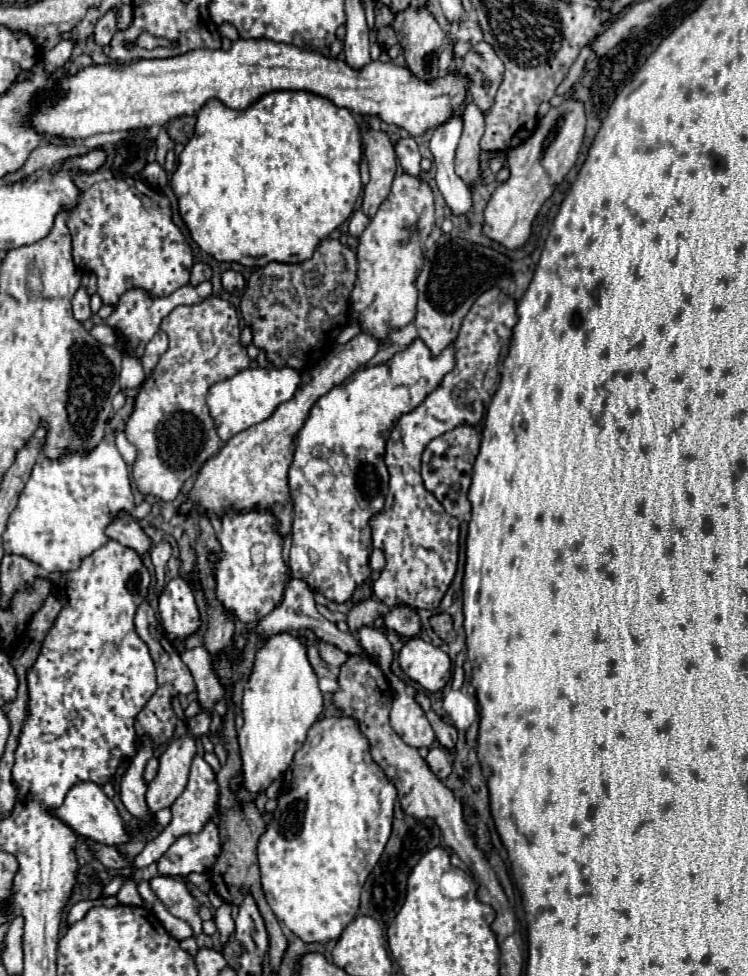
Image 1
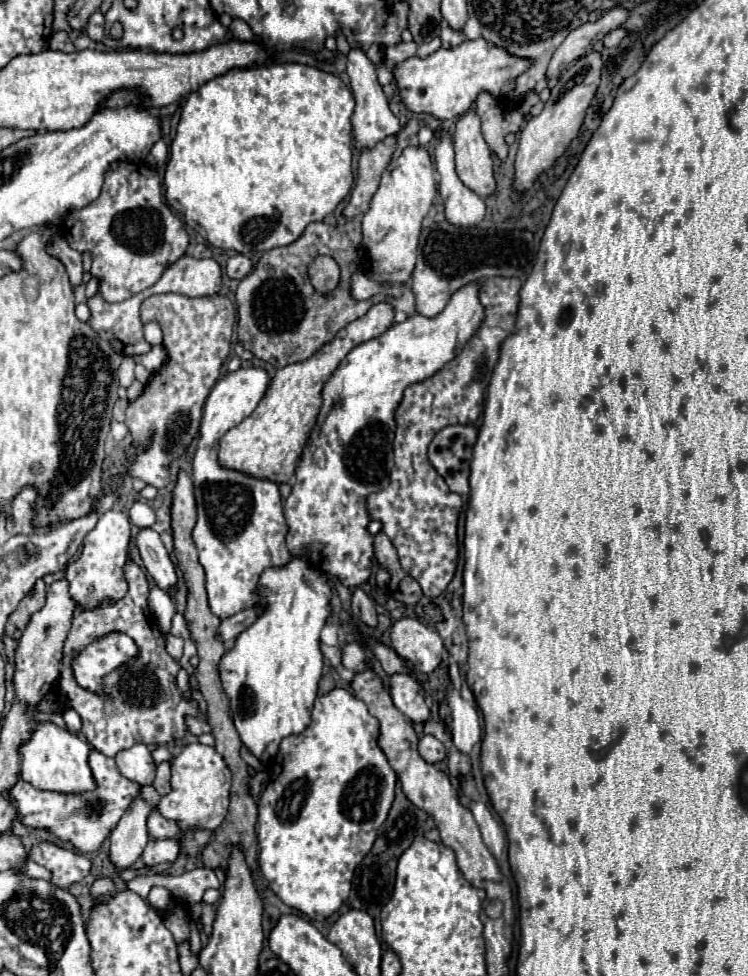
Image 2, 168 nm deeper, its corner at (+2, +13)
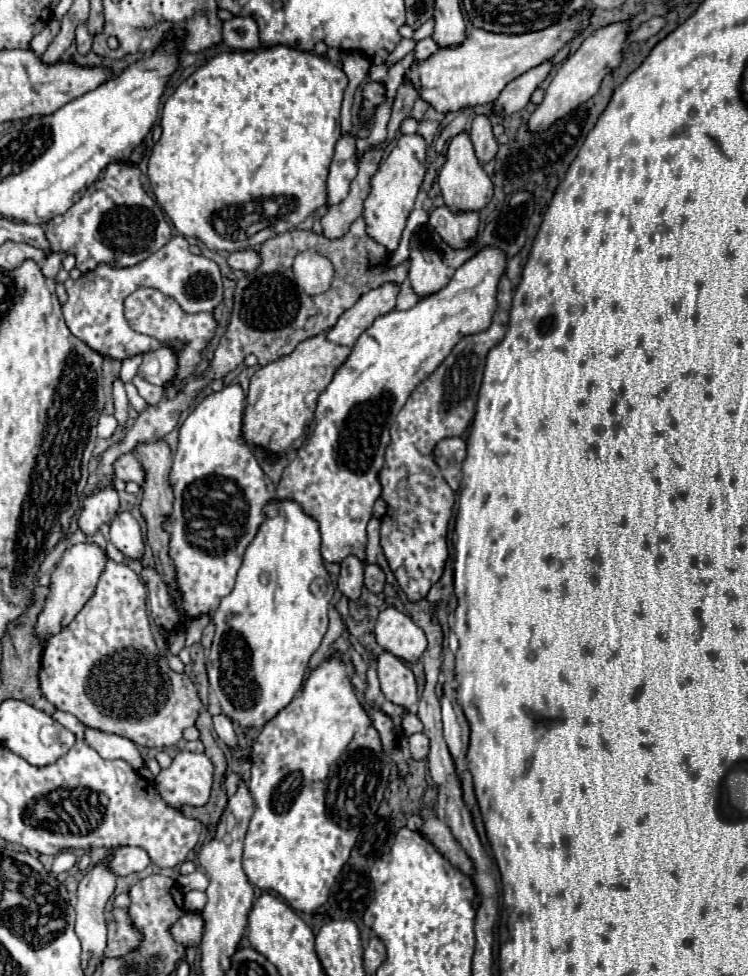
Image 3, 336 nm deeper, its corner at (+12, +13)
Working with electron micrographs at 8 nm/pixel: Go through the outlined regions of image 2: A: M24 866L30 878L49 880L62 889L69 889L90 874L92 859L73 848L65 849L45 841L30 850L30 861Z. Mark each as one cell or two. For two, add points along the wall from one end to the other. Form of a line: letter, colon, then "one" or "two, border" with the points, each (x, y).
A: two, border (30, 860), (43, 865), (51, 873), (50, 881)

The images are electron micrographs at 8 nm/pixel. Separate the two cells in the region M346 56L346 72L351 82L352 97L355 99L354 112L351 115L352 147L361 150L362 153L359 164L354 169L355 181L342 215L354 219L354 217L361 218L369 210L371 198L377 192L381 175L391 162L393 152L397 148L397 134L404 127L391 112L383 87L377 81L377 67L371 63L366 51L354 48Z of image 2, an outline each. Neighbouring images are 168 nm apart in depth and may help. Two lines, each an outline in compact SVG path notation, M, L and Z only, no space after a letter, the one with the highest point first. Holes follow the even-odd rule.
M354 48L346 56L346 72L351 82L352 97L355 99L354 112L351 115L352 147L361 151L368 150L384 137L399 134L404 127L391 112L383 87L377 81L377 67L371 63L366 51Z
M397 135L384 137L375 147L363 150L355 170L355 181L343 208L345 218L362 217L369 210L371 198L377 192L381 175L397 148Z

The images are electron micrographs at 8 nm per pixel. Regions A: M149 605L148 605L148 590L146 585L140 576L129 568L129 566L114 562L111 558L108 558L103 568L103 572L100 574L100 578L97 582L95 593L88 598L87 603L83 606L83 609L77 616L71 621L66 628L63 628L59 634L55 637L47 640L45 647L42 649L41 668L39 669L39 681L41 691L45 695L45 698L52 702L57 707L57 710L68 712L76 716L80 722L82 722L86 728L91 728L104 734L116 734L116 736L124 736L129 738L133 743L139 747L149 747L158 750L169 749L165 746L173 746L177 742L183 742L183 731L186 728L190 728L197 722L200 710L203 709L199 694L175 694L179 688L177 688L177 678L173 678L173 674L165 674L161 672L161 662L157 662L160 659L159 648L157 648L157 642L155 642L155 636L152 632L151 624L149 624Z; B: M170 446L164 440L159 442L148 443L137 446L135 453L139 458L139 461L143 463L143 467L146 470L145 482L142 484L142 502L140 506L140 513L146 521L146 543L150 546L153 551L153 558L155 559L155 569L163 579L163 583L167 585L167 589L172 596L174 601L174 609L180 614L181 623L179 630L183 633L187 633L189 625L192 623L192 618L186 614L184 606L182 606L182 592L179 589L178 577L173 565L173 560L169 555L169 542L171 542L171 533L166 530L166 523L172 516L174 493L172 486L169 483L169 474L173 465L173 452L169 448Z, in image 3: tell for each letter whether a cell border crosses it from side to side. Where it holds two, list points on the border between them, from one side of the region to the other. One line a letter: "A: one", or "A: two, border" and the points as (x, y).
A: one
B: one

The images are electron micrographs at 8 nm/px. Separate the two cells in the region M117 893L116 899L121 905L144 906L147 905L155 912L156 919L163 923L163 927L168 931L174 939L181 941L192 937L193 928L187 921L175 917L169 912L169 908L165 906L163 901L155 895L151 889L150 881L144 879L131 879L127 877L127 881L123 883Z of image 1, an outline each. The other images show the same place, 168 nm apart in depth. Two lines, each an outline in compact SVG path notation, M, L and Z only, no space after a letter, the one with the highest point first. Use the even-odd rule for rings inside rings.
M127 877L127 881L123 883L123 887L121 887L117 893L116 899L118 904L121 905L134 905L134 906L144 906L145 902L141 895L139 895L137 889L137 879L131 879L131 877Z
M137 879L137 889L145 905L152 908L152 911L155 912L156 919L159 919L159 921L163 923L163 927L168 931L168 934L174 939L177 939L177 941L192 937L193 928L191 925L184 919L175 917L175 915L169 912L169 908L165 906L163 901L161 901L161 899L155 895L153 889L151 889L149 880Z

